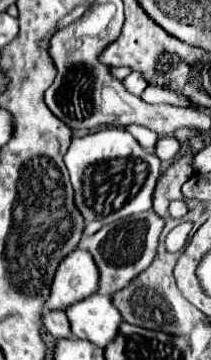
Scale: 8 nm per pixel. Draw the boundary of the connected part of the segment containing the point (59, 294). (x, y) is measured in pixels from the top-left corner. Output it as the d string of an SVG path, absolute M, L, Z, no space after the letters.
M73 250L69 258L61 262L51 284L51 294L47 298L47 308L61 310L69 304L75 304L93 292L97 292L99 270L93 262L93 256L87 250Z

